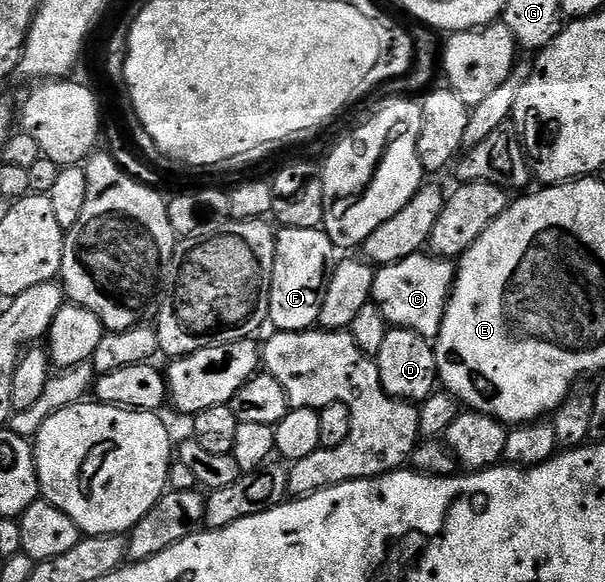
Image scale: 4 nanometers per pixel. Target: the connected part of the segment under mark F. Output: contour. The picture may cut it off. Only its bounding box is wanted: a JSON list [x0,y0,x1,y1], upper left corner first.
[269,226,336,331]

